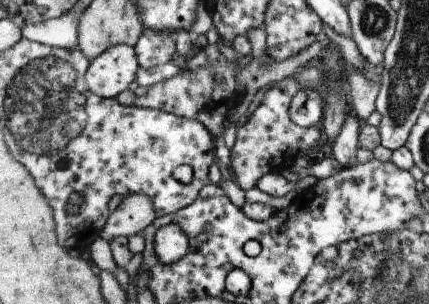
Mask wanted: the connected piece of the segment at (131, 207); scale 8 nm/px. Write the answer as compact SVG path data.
M144 193L126 195L121 203L111 212L101 236L114 240L116 236L130 238L145 233L157 219L157 210L151 196Z

